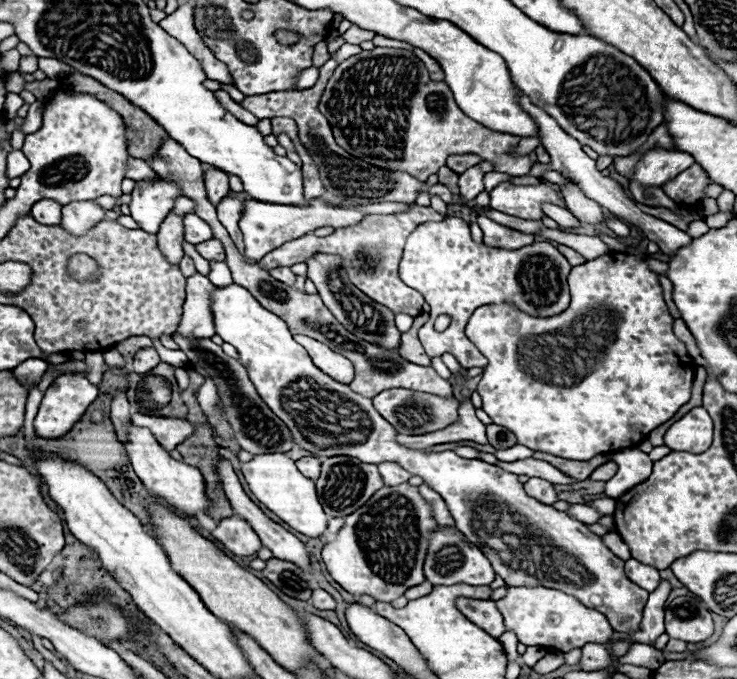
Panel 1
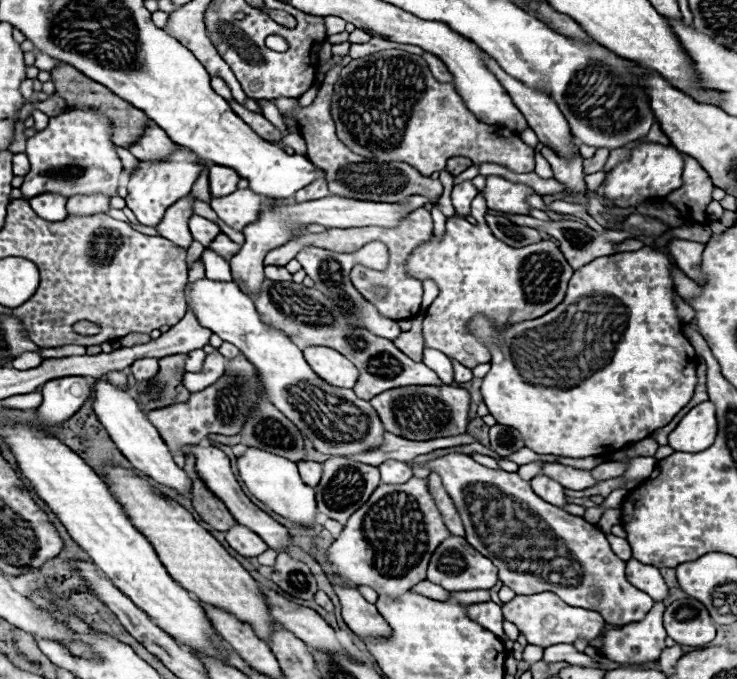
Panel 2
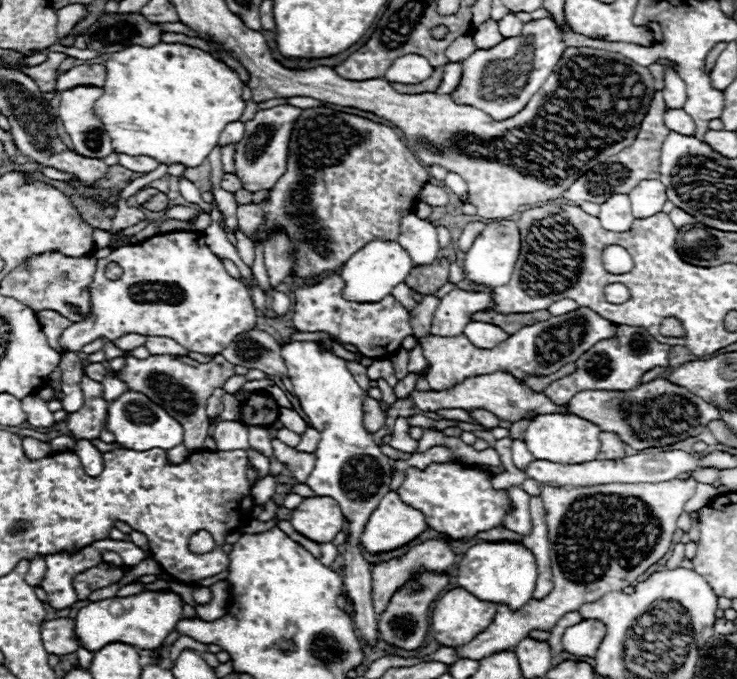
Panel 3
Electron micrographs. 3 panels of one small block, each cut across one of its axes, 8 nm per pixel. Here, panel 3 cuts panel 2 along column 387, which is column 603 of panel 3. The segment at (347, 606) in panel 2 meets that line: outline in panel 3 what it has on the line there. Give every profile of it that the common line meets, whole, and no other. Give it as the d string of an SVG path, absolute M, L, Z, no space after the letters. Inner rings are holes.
M582 620L570 626L562 636L562 646L574 656L594 656L602 638L606 634L606 624L600 620Z

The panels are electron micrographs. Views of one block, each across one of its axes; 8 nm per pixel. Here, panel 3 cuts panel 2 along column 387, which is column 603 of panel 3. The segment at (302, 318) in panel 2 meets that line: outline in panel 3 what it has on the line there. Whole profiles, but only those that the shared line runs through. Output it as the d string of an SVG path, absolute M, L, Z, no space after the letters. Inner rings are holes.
M616 326L616 334L602 342L596 342L582 358L576 362L576 370L560 380L554 380L542 394L546 394L554 404L564 404L568 398L582 390L632 390L636 382L640 382L642 374L654 366L668 364L668 344L660 344L654 340L648 330L640 326Z

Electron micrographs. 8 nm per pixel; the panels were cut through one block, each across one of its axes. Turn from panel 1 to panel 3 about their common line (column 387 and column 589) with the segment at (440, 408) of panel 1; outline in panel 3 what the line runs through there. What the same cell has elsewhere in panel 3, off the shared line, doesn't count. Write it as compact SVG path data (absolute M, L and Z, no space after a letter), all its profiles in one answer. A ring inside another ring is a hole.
M664 378L640 384L630 392L606 392L606 390L584 390L578 392L570 402L570 410L594 424L604 432L616 432L622 442L636 450L670 446L680 440L702 434L708 422L718 420L720 412L702 398L696 398L682 386L674 386Z

